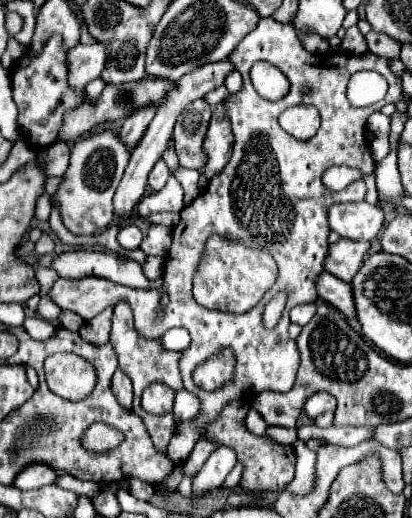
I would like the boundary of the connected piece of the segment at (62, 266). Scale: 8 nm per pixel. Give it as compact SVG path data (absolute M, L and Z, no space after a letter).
M68 251L58 255L50 265L62 279L84 279L84 277L102 277L128 287L150 289L156 281L144 277L138 261L120 259L114 253L100 251Z

